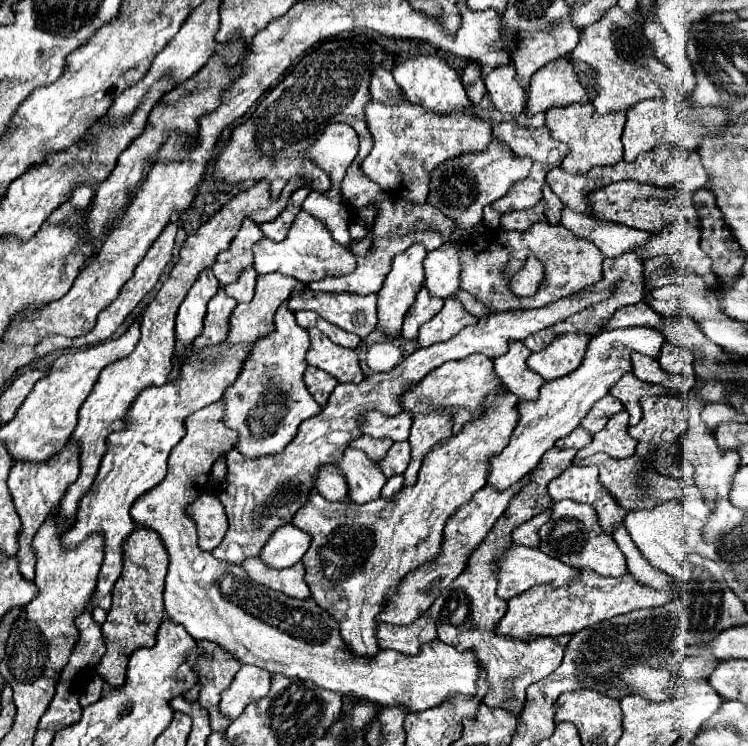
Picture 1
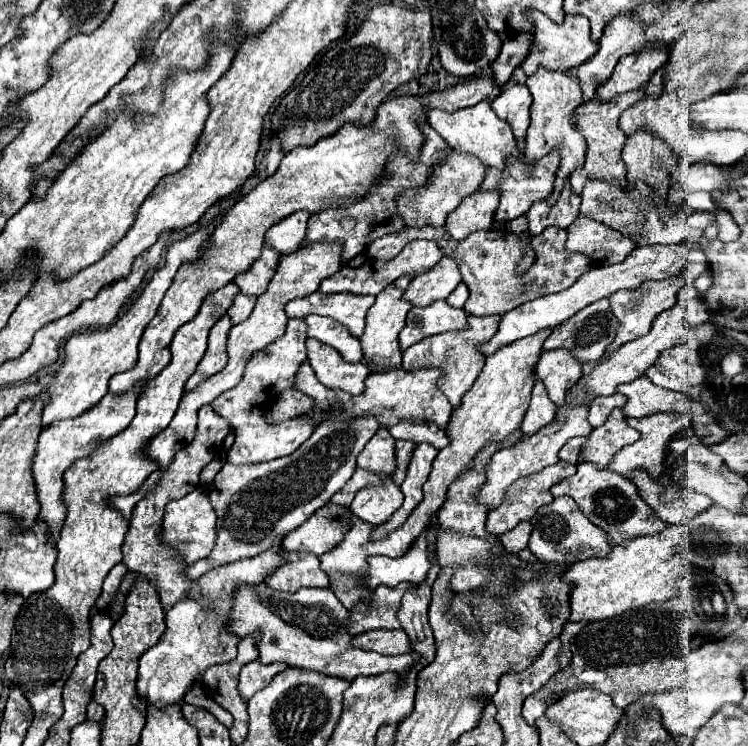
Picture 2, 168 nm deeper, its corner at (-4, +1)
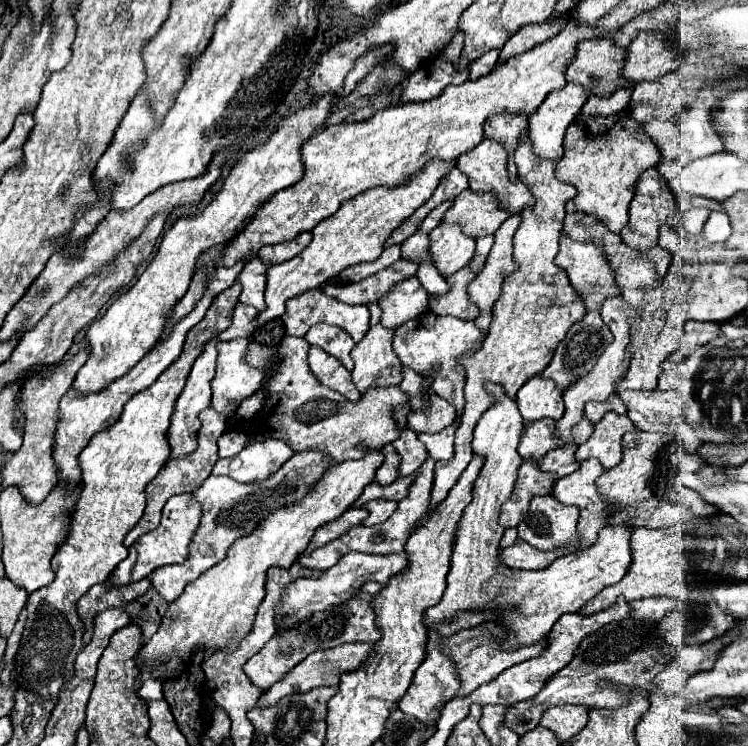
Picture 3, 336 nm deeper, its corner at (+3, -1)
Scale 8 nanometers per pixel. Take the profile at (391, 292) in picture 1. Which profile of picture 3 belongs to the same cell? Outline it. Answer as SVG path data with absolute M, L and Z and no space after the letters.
M377 303L369 305L369 311L371 311L371 327L369 331L365 333L365 337L353 347L351 351L351 359L355 363L355 369L353 369L353 383L357 387L357 391L363 395L369 387L389 387L389 385L399 385L401 383L401 377L403 377L403 365L401 361L397 361L397 355L393 353L391 349L391 337L393 337L393 331L385 329L381 325L381 309Z

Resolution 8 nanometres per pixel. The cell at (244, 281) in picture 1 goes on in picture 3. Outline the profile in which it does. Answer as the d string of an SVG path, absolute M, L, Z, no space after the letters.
M239 303L235 307L235 311L233 311L231 325L219 335L219 339L221 341L231 341L231 339L239 339L239 337L249 339L253 335L253 331L255 331L255 325L253 325L255 317L257 317L257 309L253 309L251 305Z

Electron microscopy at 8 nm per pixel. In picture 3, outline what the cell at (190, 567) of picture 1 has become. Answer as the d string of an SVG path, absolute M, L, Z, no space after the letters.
M209 407L209 409L205 409L205 411L201 413L201 423L203 423L203 427L201 427L201 431L199 431L199 445L197 445L197 449L195 449L189 457L169 461L169 463L159 471L159 475L147 485L147 489L145 489L145 495L147 495L145 513L143 513L141 521L127 533L127 537L125 537L125 547L131 547L141 535L153 531L153 529L159 525L161 509L163 509L165 501L167 501L171 495L177 495L177 493L193 493L193 491L211 475L211 469L213 469L213 465L217 463L217 459L219 459L219 455L217 455L217 439L225 433L227 421L225 421L225 417L223 417L221 413L217 413L217 411L213 411L213 409Z

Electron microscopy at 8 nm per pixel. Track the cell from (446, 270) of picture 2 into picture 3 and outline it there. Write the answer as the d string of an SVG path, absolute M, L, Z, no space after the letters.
M417 277L401 281L387 295L379 299L381 323L387 329L397 329L403 323L425 313L429 305L429 293L421 287Z

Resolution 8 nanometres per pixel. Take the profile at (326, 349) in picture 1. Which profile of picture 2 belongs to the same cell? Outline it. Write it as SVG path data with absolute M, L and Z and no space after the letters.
M308 339L306 345L308 345L308 363L312 365L320 383L324 383L330 389L348 391L352 395L364 391L364 381L370 375L370 371L362 361L348 363L336 349L316 339Z

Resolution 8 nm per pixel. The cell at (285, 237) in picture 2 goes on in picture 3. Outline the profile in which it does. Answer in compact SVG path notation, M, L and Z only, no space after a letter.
M301 233L301 237L295 237L291 241L277 243L277 245L271 245L271 247L261 247L257 257L267 265L283 263L283 261L293 259L295 255L299 255L309 243L311 243L311 233Z

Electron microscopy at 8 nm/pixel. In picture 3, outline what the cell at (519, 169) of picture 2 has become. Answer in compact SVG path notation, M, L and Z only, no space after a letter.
M465 189L455 197L441 223L459 223L467 237L481 237L493 235L507 217L507 213L501 213L493 193L473 193Z

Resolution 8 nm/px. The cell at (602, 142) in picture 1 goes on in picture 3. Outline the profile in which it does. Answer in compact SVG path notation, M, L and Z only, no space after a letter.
M617 113L617 115L609 115L609 117L583 117L583 115L579 115L577 123L569 125L569 129L565 133L563 147L565 147L565 155L563 155L563 161L557 165L557 179L573 185L577 189L575 199L571 199L567 205L567 213L577 211L577 213L593 215L609 231L619 235L621 229L629 221L629 201L631 201L631 191L633 191L635 181L639 179L639 175L643 171L655 167L659 157L661 157L657 153L657 147L651 141L651 137L643 131L643 127L635 119L629 119L627 113Z

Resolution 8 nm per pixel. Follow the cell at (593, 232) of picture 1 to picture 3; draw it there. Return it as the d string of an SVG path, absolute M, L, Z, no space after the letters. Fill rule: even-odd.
M563 233L561 247L559 247L555 261L559 267L563 267L567 271L573 289L583 295L585 311L597 311L599 313L605 299L619 295L619 289L615 287L615 279L613 279L613 271L611 271L609 263L605 261L603 253L595 245L581 245L581 243L573 241L567 233ZM589 285L593 285L593 287L589 287Z

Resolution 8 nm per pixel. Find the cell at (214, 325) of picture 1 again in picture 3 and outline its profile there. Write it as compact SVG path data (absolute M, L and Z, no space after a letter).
M217 339L209 341L205 345L205 351L201 353L201 359L195 361L189 377L187 377L187 385L183 389L183 393L177 399L175 405L175 413L171 419L171 429L169 429L169 443L171 443L171 459L177 457L185 457L189 453L193 453L197 449L197 433L201 429L201 421L199 421L199 413L203 409L207 409L211 405L211 381L213 381L213 373L215 373L215 361L217 361Z

